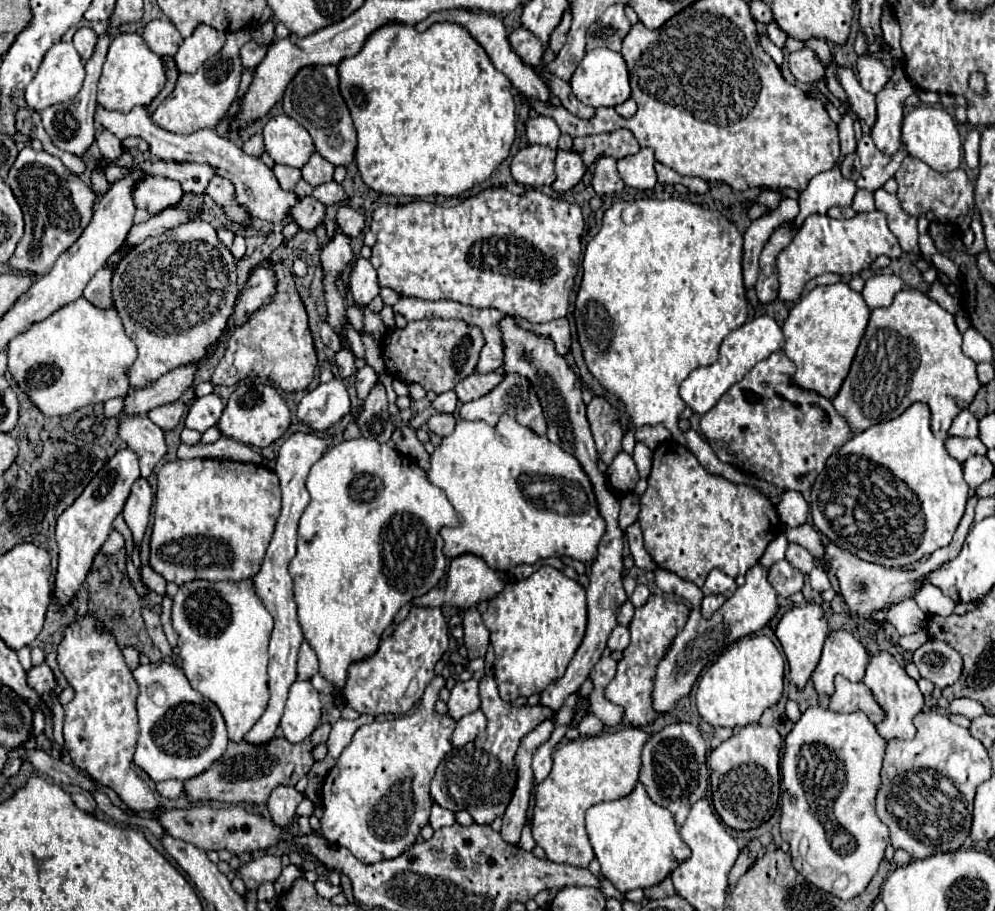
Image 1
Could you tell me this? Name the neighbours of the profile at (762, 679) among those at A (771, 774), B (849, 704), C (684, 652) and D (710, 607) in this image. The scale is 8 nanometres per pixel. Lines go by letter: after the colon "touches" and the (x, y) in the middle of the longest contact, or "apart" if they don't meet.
A: touches (746, 725)
B: apart
C: touches (722, 651)
D: apart

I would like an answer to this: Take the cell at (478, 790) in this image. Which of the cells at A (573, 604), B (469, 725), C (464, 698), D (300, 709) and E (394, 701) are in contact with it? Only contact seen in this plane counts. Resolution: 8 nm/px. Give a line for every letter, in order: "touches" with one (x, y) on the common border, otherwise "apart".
A: touches (498, 691)
B: touches (480, 733)
C: touches (478, 694)
D: apart
E: apart

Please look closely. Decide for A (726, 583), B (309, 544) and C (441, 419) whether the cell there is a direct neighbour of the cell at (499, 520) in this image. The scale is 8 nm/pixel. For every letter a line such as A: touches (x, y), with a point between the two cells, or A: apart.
A: apart
B: touches (452, 508)
C: touches (451, 432)

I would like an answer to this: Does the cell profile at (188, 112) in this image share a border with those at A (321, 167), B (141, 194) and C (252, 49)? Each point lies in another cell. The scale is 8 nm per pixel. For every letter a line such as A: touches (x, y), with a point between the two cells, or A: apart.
A: apart
B: apart
C: touches (240, 53)

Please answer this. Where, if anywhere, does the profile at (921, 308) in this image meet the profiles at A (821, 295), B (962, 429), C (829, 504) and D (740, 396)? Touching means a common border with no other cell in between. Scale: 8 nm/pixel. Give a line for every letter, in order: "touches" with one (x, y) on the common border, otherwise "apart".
A: touches (854, 355)
B: touches (954, 418)
C: touches (900, 414)
D: touches (841, 416)

